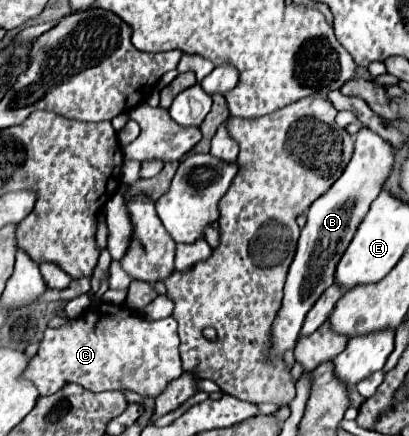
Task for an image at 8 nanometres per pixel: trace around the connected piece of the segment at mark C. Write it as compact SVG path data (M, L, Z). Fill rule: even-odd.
M100 301L98 305L90 305L80 317L70 319L68 323L58 329L46 329L44 339L40 343L38 353L32 357L24 375L40 389L40 395L52 395L62 389L66 383L78 383L88 391L102 393L102 391L134 391L142 397L156 399L170 381L178 379L182 373L182 361L178 353L178 323L174 317L150 321L144 319L140 313L124 307Z

